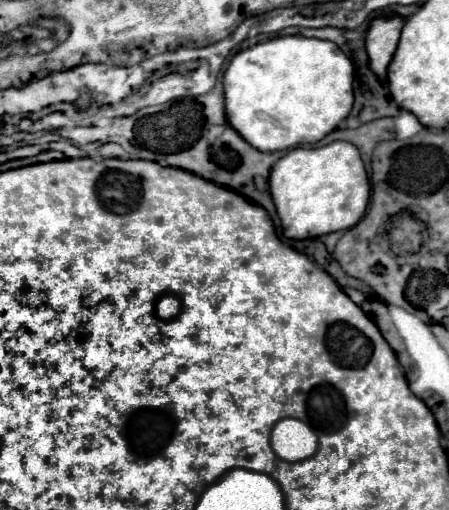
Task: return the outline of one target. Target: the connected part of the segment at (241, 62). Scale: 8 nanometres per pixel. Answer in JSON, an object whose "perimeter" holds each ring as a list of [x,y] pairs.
{"perimeter":[[[280,36],[240,50],[226,74],[226,116],[230,126],[262,152],[314,144],[350,114],[354,66],[330,40]]]}

